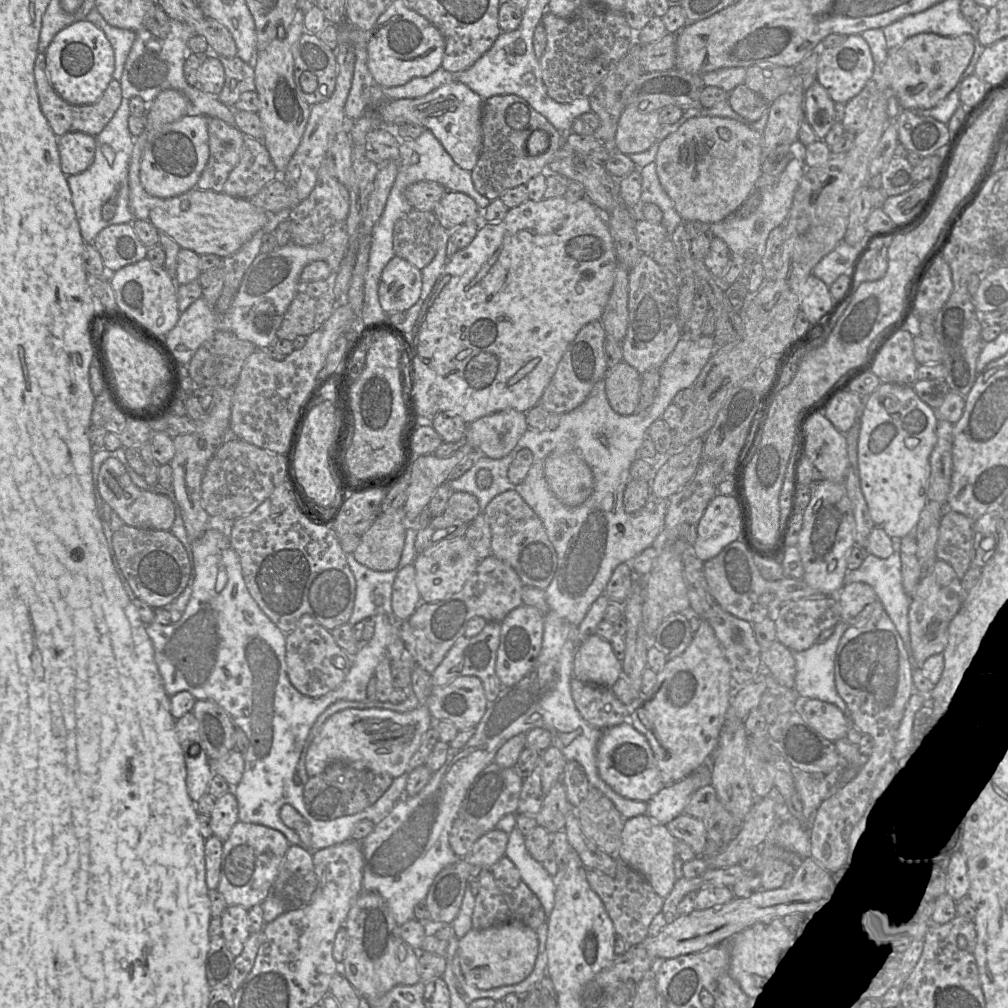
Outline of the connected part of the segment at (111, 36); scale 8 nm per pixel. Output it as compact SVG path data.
M95 8L87 14L85 20L100 28L109 40L115 59L113 79L120 81L126 60L136 38L136 32L109 25Z

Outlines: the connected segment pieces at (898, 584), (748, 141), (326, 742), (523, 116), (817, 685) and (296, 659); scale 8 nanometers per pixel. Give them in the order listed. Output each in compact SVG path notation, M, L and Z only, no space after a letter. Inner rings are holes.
M891 537L894 553L887 558L879 558L875 555L866 553L862 564L857 569L847 569L844 577L844 585L853 582L865 582L874 589L878 600L882 603L885 611L887 612L888 616L894 623L898 633L900 634L905 649L909 655L910 661L912 661L913 667L915 668L916 666L914 665L912 656L908 617L911 598L905 592L902 584L900 556L901 539L902 538L900 537Z
M695 117L688 119L678 130L668 135L656 154L656 173L683 221L713 224L722 221L744 203L762 175L762 133L745 123L723 117Z
M419 705L416 709L398 713L384 709L345 709L330 716L322 725L320 732L310 744L305 761L306 773L316 776L333 762L342 762L355 769L366 769L378 773L389 774L397 778L406 773L408 763L421 744L422 737L435 721L427 705Z
M514 94L492 96L483 101L481 132L482 149L477 163L470 173L475 190L490 201L499 198L500 195L508 189L519 185L526 185L531 178L540 173L544 173L546 176L552 174L547 171L548 164L563 144L562 133L543 115L534 110L526 100ZM538 129L548 134L550 144L543 153L537 156L529 156L526 150L526 143L530 134Z
M839 621L834 633L823 643L803 651L793 651L796 664L795 690L802 700L818 699L836 705L849 718L845 701L835 685L836 651L849 625Z
M308 614L303 615L297 627L286 634L287 675L294 688L305 696L321 697L335 690L350 671L352 657L336 644L331 631Z

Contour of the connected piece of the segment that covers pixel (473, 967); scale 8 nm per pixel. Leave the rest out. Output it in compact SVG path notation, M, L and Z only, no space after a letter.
M510 921L487 929L470 929L458 940L457 954L467 983L481 990L518 984L533 971L538 954L535 930L520 921Z

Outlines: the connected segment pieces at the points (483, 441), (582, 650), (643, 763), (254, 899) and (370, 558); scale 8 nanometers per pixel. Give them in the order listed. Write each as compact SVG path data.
M506 409L467 424L464 441L479 454L500 459L514 449L527 429L526 413Z
M597 635L590 636L579 645L574 655L573 676L578 680L597 686L612 688L622 673L622 661L614 654L609 641Z
M630 721L602 731L597 746L597 768L607 785L631 800L648 802L666 786L647 738Z
M237 821L228 838L223 841L219 892L228 906L241 905L250 909L271 894L284 856L290 846L287 838L278 830L261 824Z
M403 507L380 513L352 554L356 561L371 570L394 570L401 558L405 536Z

